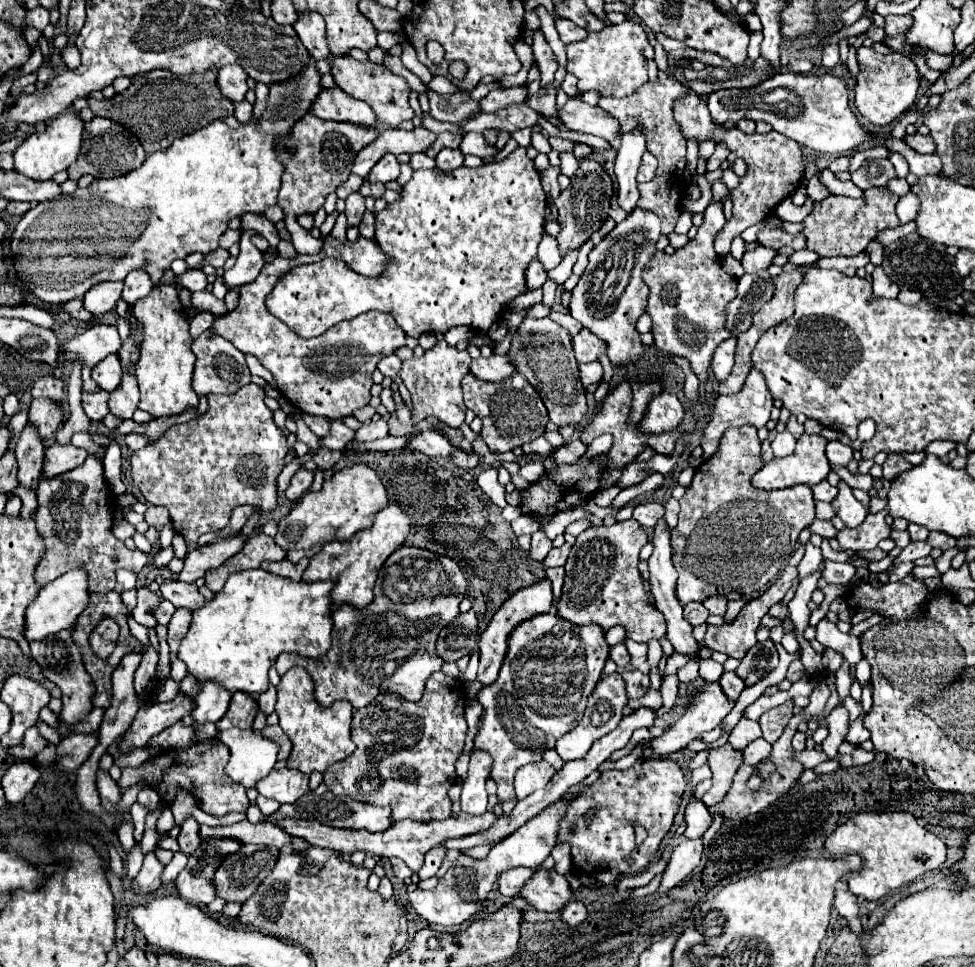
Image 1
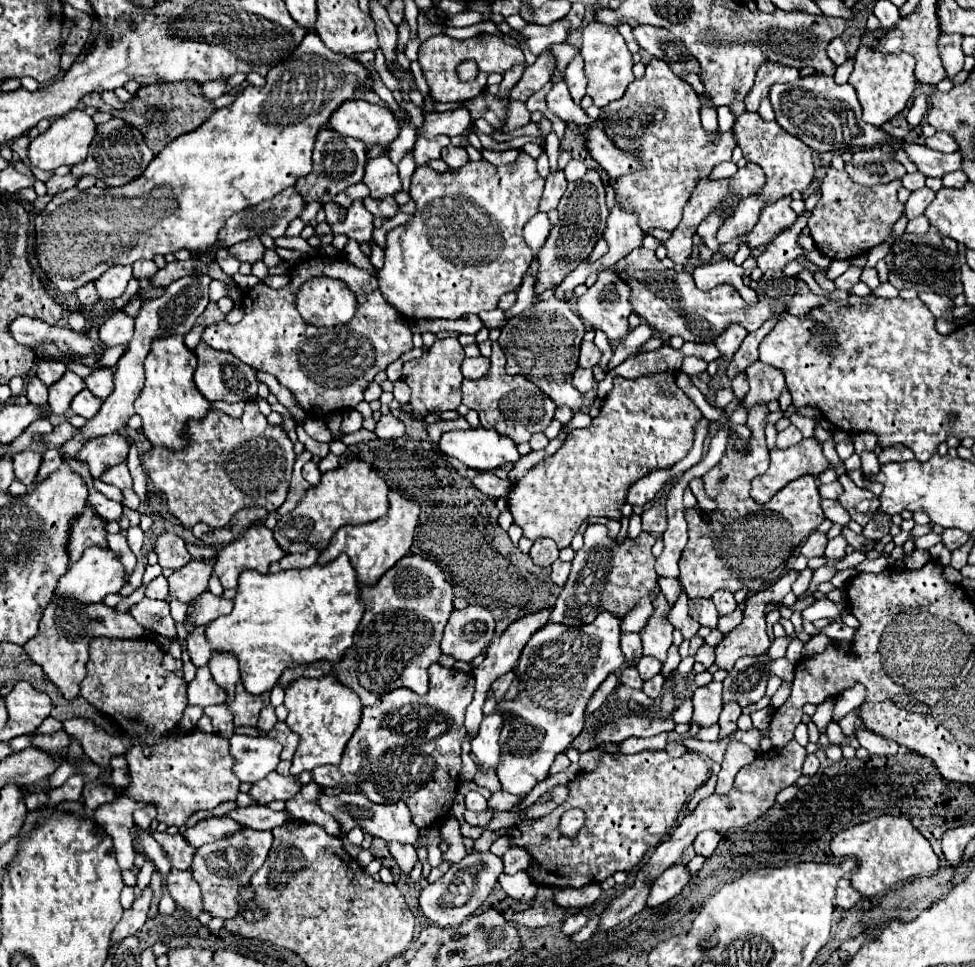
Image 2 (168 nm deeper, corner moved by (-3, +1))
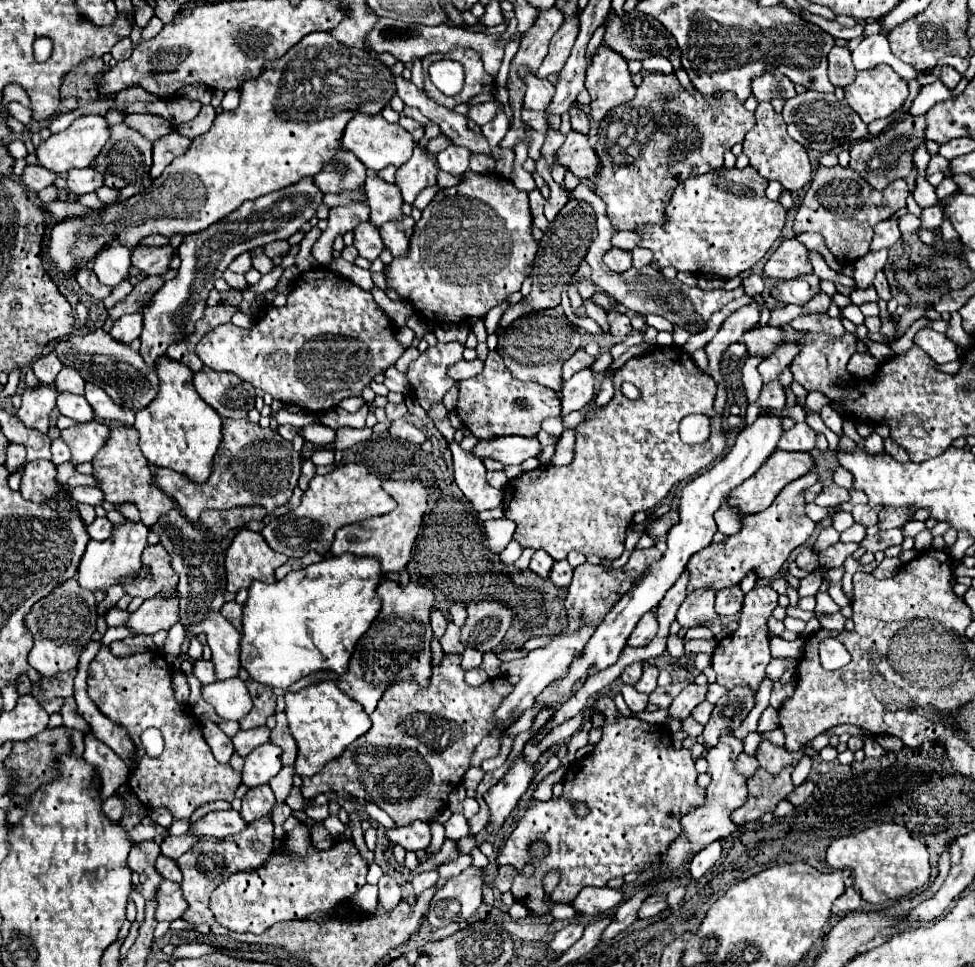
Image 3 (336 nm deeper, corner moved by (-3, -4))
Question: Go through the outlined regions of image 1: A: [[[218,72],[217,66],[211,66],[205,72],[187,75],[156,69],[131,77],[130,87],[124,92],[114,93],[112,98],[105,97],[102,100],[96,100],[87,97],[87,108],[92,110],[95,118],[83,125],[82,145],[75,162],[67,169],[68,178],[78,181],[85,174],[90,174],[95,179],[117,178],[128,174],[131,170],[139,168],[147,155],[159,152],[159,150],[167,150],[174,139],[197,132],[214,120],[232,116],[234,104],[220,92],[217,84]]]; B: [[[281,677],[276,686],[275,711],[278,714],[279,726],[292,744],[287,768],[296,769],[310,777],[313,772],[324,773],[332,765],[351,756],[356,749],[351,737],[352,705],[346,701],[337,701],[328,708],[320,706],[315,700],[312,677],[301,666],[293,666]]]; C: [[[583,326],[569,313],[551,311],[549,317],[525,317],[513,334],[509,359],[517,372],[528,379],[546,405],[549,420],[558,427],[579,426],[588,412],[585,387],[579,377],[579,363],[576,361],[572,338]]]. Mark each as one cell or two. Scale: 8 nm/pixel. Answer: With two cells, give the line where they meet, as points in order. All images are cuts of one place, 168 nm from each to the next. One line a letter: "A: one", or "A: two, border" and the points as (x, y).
A: two, border (95, 117), (108, 117), (123, 125), (139, 141), (147, 154)
B: one
C: two, border (548, 317), (560, 324), (572, 337)

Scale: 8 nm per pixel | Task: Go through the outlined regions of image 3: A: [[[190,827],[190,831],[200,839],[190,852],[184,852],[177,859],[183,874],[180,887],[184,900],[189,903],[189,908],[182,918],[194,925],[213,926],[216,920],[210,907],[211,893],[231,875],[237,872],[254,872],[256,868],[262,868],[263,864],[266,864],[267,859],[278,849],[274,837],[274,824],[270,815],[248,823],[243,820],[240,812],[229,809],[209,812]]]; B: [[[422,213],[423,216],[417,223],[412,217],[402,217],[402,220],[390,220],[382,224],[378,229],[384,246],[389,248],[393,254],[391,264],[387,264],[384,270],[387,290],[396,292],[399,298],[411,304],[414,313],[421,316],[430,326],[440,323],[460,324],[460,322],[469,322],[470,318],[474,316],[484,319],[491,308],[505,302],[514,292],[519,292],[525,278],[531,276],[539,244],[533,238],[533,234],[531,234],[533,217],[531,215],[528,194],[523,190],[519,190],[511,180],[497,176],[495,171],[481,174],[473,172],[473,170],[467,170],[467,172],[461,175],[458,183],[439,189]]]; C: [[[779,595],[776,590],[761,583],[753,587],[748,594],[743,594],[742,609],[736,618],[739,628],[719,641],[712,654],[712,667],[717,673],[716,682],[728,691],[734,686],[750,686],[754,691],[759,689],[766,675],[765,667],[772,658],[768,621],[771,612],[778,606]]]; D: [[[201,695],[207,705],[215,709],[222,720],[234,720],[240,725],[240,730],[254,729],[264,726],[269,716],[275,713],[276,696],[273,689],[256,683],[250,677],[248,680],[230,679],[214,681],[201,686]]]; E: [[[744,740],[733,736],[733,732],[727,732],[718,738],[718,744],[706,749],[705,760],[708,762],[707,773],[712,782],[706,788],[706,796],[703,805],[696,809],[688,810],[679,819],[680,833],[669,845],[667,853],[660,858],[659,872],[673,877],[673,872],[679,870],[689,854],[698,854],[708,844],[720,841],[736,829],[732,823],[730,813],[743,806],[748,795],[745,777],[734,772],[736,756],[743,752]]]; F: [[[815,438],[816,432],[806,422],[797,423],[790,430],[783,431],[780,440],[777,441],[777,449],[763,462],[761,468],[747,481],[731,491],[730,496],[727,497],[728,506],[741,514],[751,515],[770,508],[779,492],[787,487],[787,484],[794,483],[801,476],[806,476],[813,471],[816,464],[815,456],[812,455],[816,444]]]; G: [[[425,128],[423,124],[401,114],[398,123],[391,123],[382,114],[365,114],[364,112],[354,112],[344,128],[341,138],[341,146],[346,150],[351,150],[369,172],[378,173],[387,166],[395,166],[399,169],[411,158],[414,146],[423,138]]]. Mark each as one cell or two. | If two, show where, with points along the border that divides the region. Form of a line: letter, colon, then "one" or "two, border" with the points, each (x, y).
A: two, border (248, 823), (240, 831), (221, 838), (211, 835), (200, 837)
B: two, border (415, 222), (407, 241), (406, 251), (393, 257)
C: one
D: two, border (244, 681), (243, 683), (248, 691), (252, 705), (239, 722)
E: one
F: two, border (777, 449), (809, 451), (811, 453)
G: two, border (398, 122), (408, 133), (415, 143)

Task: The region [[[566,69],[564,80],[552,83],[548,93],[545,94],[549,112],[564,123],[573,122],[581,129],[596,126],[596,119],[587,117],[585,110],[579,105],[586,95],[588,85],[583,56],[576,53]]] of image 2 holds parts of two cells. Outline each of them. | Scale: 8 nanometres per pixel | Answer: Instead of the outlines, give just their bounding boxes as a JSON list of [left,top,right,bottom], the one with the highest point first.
[[564,53,588,103],[545,80,596,129]]

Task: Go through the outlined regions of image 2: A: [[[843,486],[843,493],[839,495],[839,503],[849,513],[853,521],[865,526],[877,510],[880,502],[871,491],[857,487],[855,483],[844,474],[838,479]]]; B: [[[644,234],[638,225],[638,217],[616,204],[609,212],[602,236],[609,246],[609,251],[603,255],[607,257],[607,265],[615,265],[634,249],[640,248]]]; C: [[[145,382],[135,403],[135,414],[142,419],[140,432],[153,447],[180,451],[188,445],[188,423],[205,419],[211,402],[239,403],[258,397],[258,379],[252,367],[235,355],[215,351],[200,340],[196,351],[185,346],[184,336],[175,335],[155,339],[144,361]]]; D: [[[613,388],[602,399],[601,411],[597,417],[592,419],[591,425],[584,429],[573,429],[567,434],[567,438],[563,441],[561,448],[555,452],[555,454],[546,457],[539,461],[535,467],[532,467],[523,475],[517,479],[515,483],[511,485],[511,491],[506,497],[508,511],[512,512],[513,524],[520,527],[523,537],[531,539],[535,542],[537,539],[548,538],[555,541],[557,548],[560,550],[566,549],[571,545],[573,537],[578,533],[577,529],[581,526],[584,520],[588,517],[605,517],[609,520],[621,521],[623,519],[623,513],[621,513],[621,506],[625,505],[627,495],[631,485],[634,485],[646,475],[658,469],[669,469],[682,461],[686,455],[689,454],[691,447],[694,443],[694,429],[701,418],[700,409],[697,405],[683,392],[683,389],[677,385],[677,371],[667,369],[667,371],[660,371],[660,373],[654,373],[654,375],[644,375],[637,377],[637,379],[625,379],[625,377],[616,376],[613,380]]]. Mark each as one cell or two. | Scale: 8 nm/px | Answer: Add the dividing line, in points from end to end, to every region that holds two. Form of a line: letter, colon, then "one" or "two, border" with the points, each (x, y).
A: one
B: one
C: two, border (195, 352), (196, 367), (193, 371), (193, 382), (195, 388), (210, 402)
D: one

